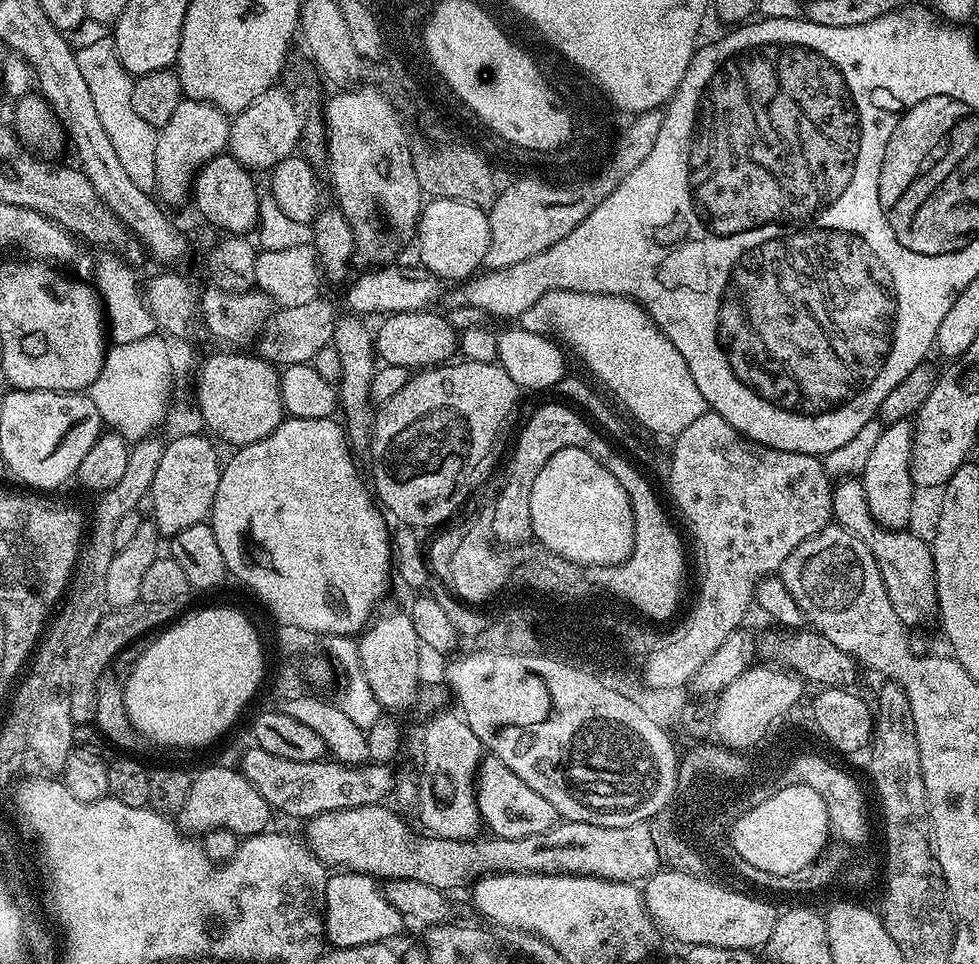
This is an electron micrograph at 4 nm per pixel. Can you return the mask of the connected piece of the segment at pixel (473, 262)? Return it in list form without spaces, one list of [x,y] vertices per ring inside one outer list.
[[[429,199],[421,207],[414,229],[420,260],[425,269],[441,281],[462,282],[483,265],[490,246],[490,226],[487,211],[457,200]]]

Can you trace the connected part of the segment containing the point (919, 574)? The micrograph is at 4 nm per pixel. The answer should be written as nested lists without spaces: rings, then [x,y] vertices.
[[[840,478],[832,489],[832,514],[835,523],[847,532],[853,532],[874,554],[886,594],[890,594],[890,606],[898,613],[898,618],[905,628],[915,629],[915,624],[924,624],[937,615],[936,575],[932,546],[913,530],[884,528],[870,514],[866,504],[866,494],[858,478]]]

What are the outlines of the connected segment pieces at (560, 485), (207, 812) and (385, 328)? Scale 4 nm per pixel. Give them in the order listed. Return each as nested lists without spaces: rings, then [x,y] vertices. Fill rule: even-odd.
[[[581,448],[558,450],[542,470],[538,470],[538,478],[534,478],[534,486],[530,490],[530,520],[534,522],[534,530],[542,537],[542,542],[550,546],[550,550],[564,552],[565,558],[572,560],[596,560],[598,562],[622,562],[632,552],[634,546],[634,518],[630,498],[624,495],[624,488],[618,478],[608,476],[606,466],[596,468],[592,464],[592,456]]]
[[[216,764],[191,777],[189,793],[178,813],[178,824],[188,834],[203,834],[211,828],[225,828],[238,838],[247,838],[265,831],[271,816],[274,816],[273,809],[240,771],[235,767],[223,768]]]
[[[434,311],[385,315],[382,320],[384,325],[374,332],[374,351],[377,357],[385,365],[393,364],[411,370],[423,370],[449,363],[458,352],[458,332],[447,315],[439,316]]]

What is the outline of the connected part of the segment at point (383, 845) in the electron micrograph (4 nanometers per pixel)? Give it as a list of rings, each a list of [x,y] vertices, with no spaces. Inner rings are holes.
[[[379,804],[347,808],[345,811],[324,812],[313,816],[305,825],[304,840],[313,856],[319,858],[325,867],[332,870],[360,872],[381,881],[410,880],[425,883],[441,890],[460,888],[471,885],[482,876],[490,876],[493,872],[568,872],[572,876],[593,876],[614,882],[636,884],[661,871],[662,857],[657,833],[648,829],[647,823],[630,826],[594,826],[590,822],[574,822],[564,820],[558,822],[550,830],[530,834],[530,838],[502,838],[492,836],[475,840],[441,840],[439,836],[423,834],[411,836],[408,828],[400,818],[399,811],[391,812]]]

